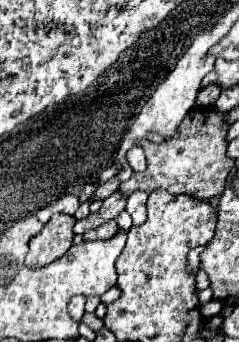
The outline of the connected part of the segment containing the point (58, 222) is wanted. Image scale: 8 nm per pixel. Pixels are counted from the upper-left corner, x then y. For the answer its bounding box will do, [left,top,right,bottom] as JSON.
[26,213,76,267]

